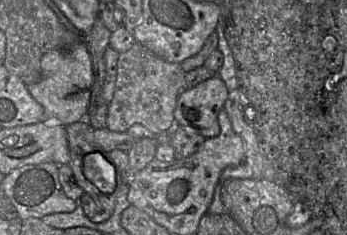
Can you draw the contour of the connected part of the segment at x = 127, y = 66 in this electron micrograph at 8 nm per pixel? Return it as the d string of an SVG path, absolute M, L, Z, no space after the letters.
M134 41L127 51L118 56L115 89L108 103L106 128L126 132L131 125L141 124L152 136L169 134L176 125L174 110L185 73L180 63L166 61Z

